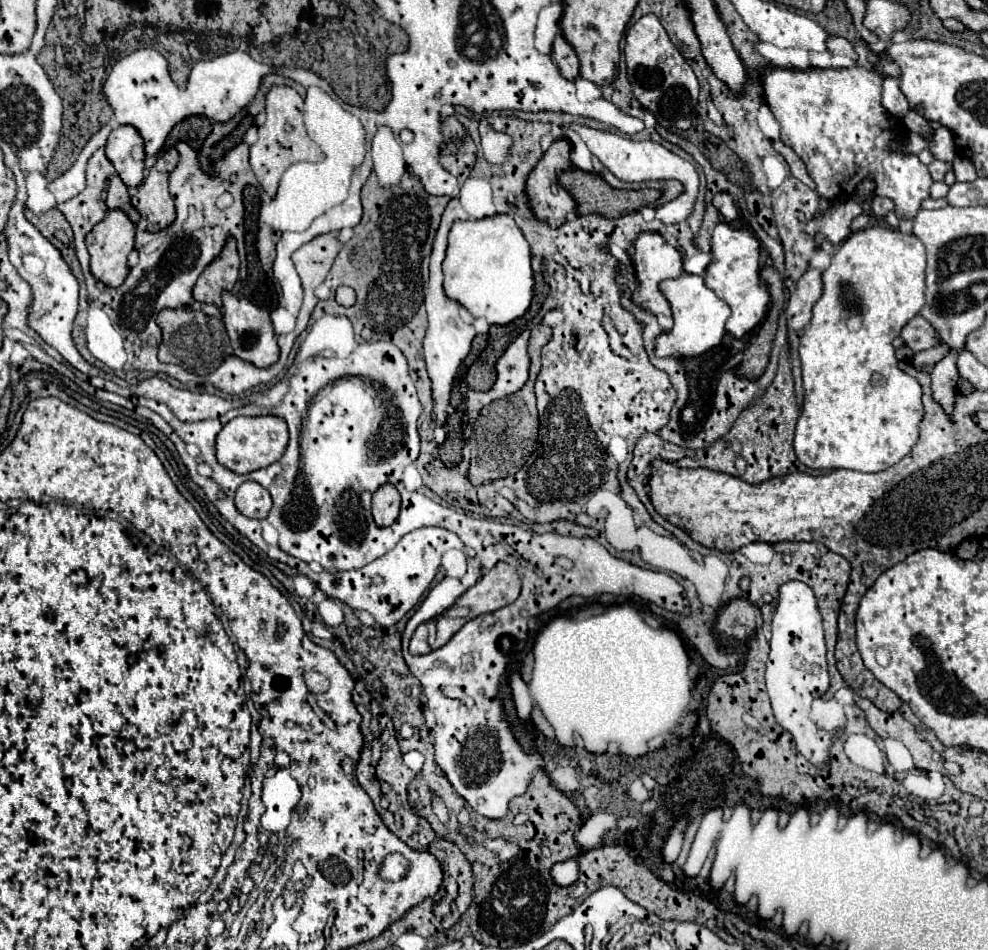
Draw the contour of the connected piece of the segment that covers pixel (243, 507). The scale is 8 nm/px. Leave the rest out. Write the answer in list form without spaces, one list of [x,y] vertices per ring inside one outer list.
[[[247,480],[235,492],[235,506],[243,516],[263,520],[271,510],[271,496],[261,484]]]

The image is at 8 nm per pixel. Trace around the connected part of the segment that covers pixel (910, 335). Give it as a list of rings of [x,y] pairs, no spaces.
[[[921,316],[911,318],[911,322],[907,322],[907,326],[903,326],[901,338],[903,338],[905,346],[909,346],[913,352],[921,352],[921,350],[937,346],[935,330]]]

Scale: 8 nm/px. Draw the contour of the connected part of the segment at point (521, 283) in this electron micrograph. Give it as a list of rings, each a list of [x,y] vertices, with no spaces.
[[[495,214],[481,220],[457,220],[449,232],[449,248],[443,260],[445,294],[463,304],[475,318],[485,318],[489,324],[509,324],[523,316],[533,298],[531,252],[525,236],[509,214]]]

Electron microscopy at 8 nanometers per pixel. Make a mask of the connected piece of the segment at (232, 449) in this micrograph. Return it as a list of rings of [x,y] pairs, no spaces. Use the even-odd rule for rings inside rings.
[[[239,416],[223,426],[223,430],[217,434],[217,462],[231,472],[237,474],[249,474],[253,470],[265,468],[273,462],[277,462],[287,446],[287,424],[277,416],[257,416],[247,418]]]

